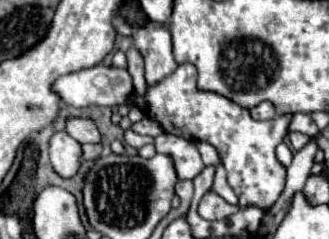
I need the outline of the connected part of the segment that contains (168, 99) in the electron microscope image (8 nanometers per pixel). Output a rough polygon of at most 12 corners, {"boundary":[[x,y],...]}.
{"boundary":[[189,62],[141,98],[167,134],[217,148],[239,206],[269,208],[291,116],[253,120]]}

